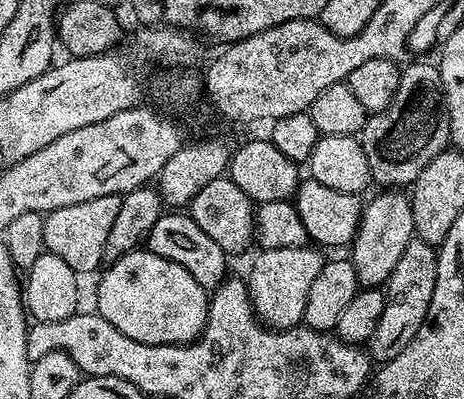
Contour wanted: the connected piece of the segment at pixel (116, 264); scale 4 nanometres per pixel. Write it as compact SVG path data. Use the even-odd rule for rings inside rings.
M140 247L110 262L102 273L97 311L102 317L109 319L109 323L113 323L113 327L117 327L121 335L129 335L129 339L137 339L137 343L186 345L200 336L207 326L208 290L199 285L197 279L193 279L193 275L185 271L185 267Z

